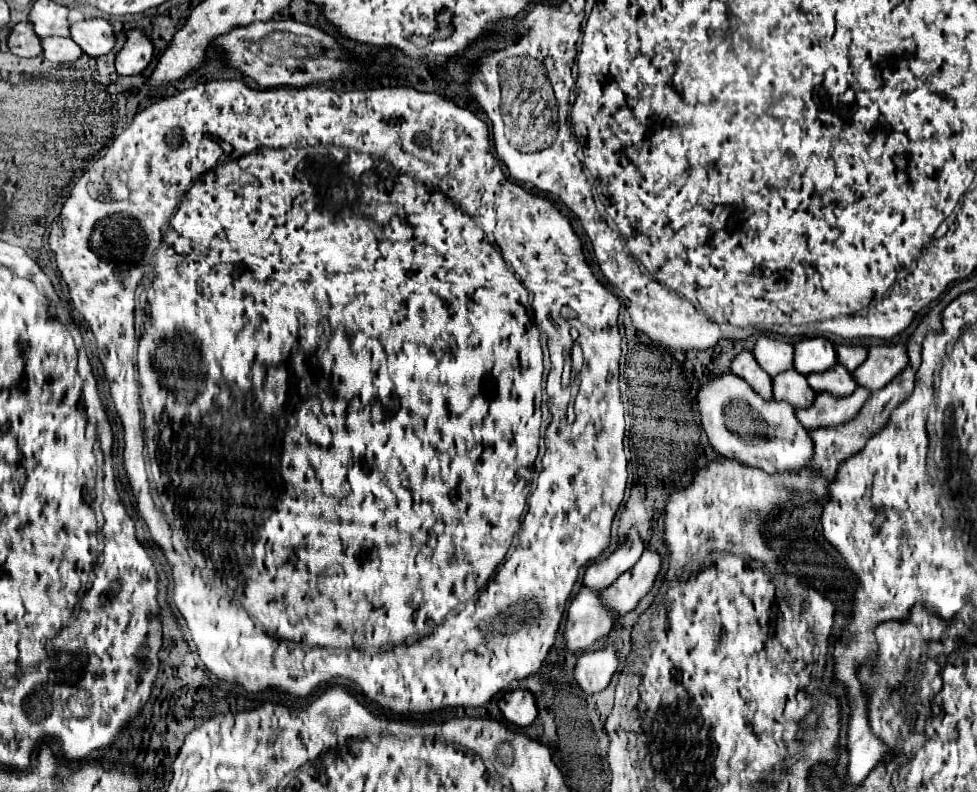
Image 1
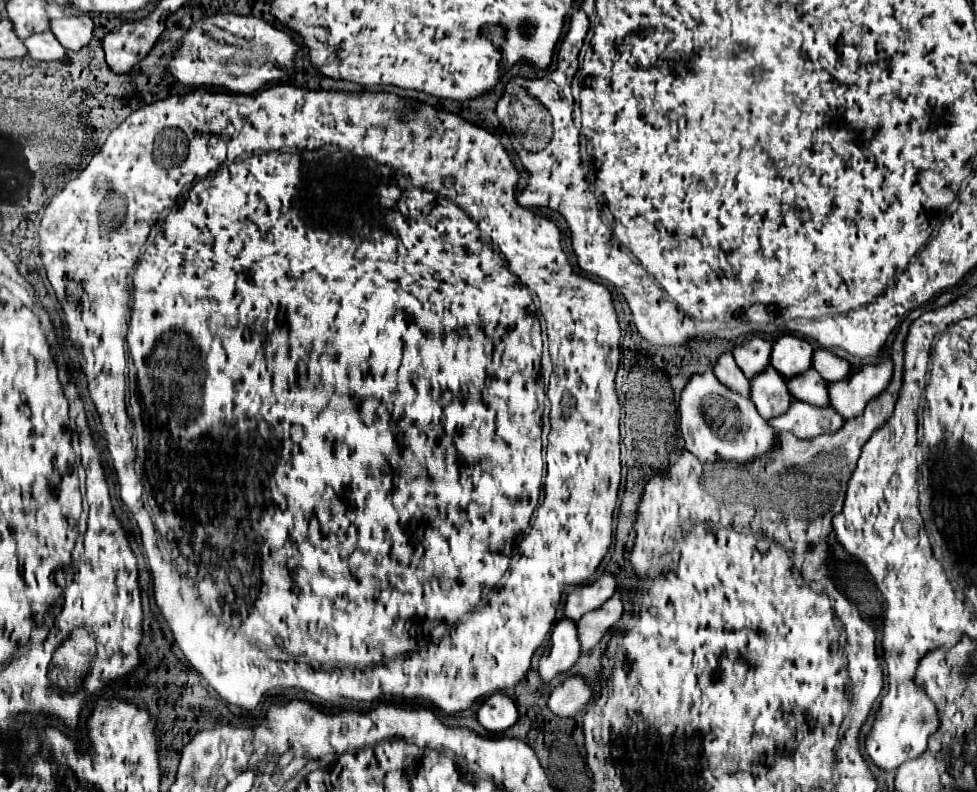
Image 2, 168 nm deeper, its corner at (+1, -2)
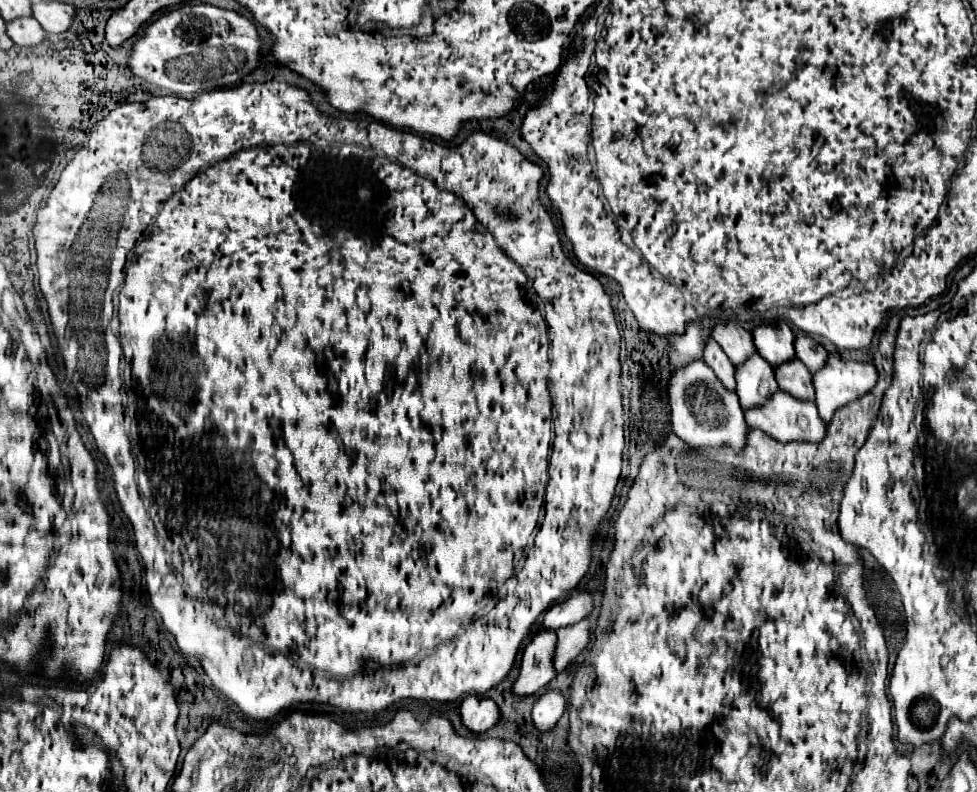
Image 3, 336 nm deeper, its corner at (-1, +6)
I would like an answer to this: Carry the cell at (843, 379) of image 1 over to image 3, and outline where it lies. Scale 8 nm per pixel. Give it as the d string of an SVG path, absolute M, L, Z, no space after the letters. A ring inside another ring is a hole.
M792 359L790 363L782 363L780 367L774 367L774 375L780 391L794 395L796 399L814 401L812 373L798 359Z

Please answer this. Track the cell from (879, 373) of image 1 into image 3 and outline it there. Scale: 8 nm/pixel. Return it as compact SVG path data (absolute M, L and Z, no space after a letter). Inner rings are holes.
M830 355L826 365L812 377L816 387L816 407L820 419L828 423L832 415L850 401L868 393L876 385L876 367L872 363L844 361Z

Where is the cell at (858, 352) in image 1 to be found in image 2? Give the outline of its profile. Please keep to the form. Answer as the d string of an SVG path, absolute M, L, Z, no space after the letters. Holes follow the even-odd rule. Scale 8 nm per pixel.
M816 349L814 357L812 357L812 363L814 363L814 369L828 383L844 379L850 371L850 363L846 359L840 359L838 355L834 355L832 351L826 351L826 349Z

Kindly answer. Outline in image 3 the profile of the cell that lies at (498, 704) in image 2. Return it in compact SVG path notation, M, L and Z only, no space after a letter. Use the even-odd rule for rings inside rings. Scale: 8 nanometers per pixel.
M466 697L460 703L460 717L466 729L470 729L472 733L484 733L498 723L500 713L496 703L490 699Z

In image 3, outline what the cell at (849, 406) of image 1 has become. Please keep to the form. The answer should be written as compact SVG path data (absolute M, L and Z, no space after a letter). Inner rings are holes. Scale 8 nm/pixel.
M776 391L776 395L772 395L772 399L768 399L768 403L762 403L760 407L752 407L752 409L744 411L744 419L746 419L748 427L752 427L752 429L758 427L766 435L780 439L782 443L788 443L788 441L820 443L826 435L826 423L818 417L816 405L810 401L794 399L792 395L786 395L784 391Z

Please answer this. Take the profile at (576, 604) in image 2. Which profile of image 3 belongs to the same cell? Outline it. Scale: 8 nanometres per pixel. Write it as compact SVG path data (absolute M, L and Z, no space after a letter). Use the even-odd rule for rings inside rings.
M574 593L564 603L554 605L542 619L540 627L548 631L556 631L560 627L568 627L572 623L582 621L592 609L592 595L590 593Z

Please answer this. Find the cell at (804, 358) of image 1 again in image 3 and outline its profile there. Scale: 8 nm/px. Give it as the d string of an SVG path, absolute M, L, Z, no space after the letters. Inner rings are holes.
M782 321L752 329L752 343L756 343L756 353L772 367L794 359L794 333Z

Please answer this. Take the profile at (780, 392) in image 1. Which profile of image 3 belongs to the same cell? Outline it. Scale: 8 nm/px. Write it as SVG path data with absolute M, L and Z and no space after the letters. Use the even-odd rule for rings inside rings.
M752 355L736 367L736 395L742 409L766 403L776 389L774 369L760 355Z

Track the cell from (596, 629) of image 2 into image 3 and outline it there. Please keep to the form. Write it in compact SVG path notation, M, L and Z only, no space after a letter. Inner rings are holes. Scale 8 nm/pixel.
M588 619L556 631L556 673L562 673L588 643Z

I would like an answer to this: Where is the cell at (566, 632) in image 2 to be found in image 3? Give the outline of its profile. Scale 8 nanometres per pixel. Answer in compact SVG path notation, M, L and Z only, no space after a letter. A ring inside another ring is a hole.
M538 631L532 637L532 641L522 651L520 671L510 689L512 695L516 697L536 695L544 689L544 685L548 685L556 677L552 667L554 645L556 645L554 631Z

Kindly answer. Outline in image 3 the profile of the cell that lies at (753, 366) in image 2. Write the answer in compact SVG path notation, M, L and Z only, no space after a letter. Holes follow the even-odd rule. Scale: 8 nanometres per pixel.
M732 323L716 325L710 337L722 347L722 351L728 355L728 359L732 359L734 365L740 365L742 361L746 361L750 355L756 353L752 345L752 335L740 325L732 325Z

